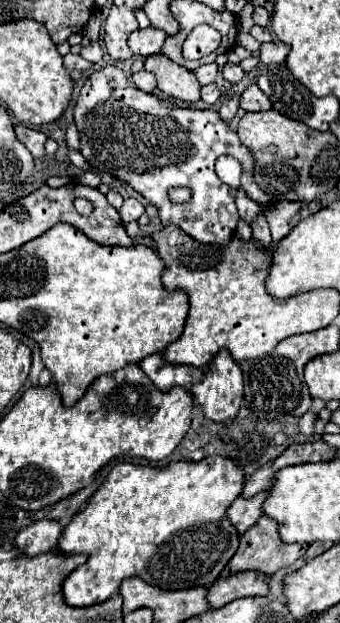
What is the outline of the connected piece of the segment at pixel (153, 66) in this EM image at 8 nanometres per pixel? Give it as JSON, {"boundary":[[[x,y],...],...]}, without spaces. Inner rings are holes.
{"boundary":[[[161,53],[149,55],[145,59],[145,71],[157,77],[159,91],[163,91],[169,97],[175,97],[187,103],[197,103],[201,99],[199,97],[201,85],[195,81],[195,75],[183,69],[181,65],[175,65],[169,57]]]}

